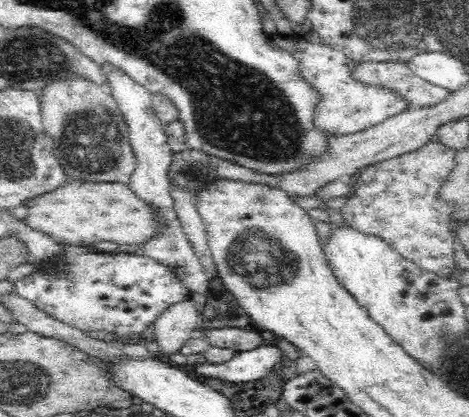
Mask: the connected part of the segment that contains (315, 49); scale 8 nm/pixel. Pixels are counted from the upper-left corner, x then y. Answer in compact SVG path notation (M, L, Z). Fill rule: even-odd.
M274 34L268 36L267 43L281 49L297 61L297 73L319 91L319 100L313 108L313 125L327 136L349 135L369 126L375 126L386 118L395 116L409 108L398 92L384 88L380 84L367 84L352 77L354 68L361 62L347 58L345 54L322 42L311 42L303 36L287 40Z

